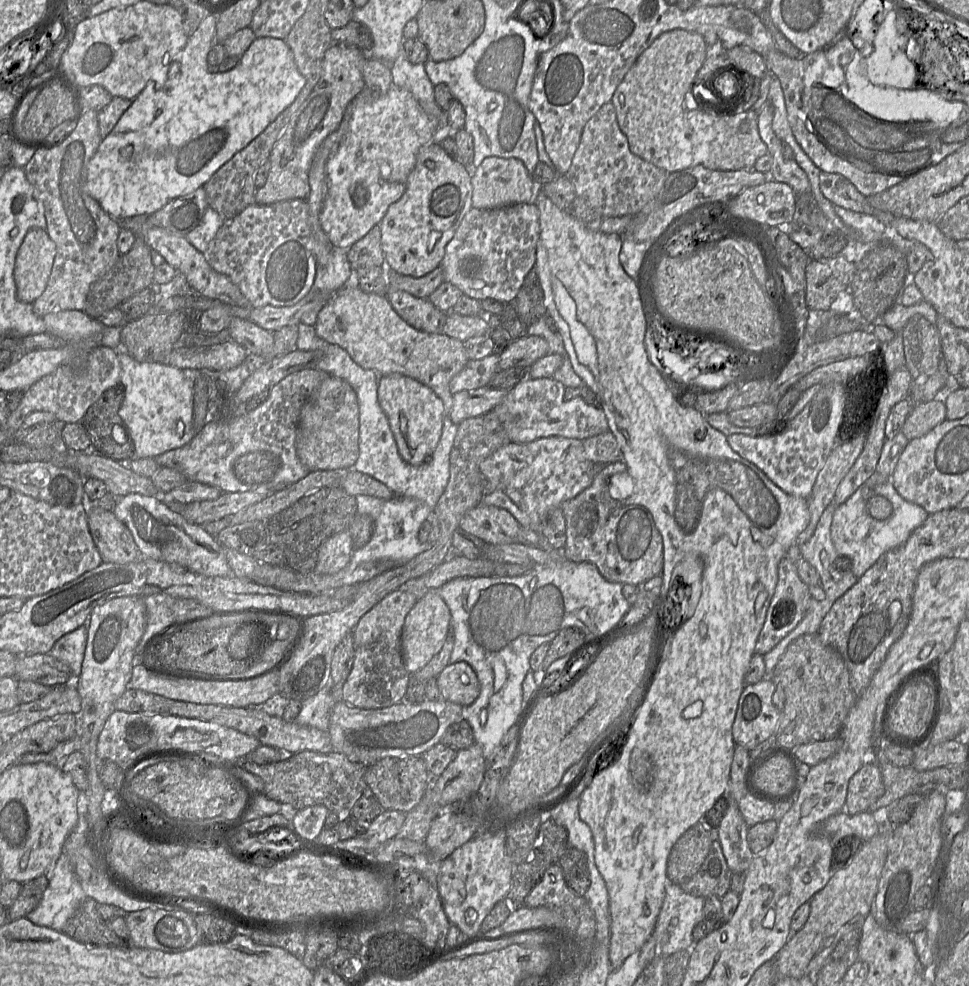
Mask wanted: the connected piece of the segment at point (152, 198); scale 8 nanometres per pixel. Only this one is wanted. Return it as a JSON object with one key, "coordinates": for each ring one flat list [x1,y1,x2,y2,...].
{"coordinates":[[207,15,193,34,188,36,187,43,181,52,177,54,170,65,160,72,160,79,153,79,142,92,134,98,131,106,121,116,114,129,102,139,96,153,88,164,87,191,95,199,102,209,115,220,124,220,137,215,150,215,171,200,187,195,202,187,211,176,238,151,246,147,265,128,273,122,278,115,290,106,306,84,305,77,299,72,294,62,293,53,285,40,273,37,256,37,249,48,240,57,238,64,227,72,209,73,207,71,207,55,215,41,216,24,218,17]]}

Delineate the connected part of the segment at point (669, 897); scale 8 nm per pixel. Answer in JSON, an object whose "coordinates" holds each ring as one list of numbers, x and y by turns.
{"coordinates":[[667,879,665,898,654,928,657,948,660,949,658,956,660,956,661,959,671,960,679,951,691,946,693,943,693,928,704,919,704,901,705,898,690,895,683,890,682,886]]}

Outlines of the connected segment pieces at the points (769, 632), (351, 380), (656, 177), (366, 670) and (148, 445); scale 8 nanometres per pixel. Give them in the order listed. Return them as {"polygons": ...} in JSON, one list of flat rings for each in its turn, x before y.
{"polygons":[[[783,558,778,565,777,586,755,645,755,654,768,653,795,629,806,614,810,598,809,586,801,580,795,564,789,558]],[[300,322,298,325,296,349,320,351,322,358,316,368,345,380,354,389,359,405,359,456,353,469,386,485,396,496,416,499,431,510,435,508,445,492,450,477,450,454,458,432,457,424,445,417,441,438,430,458,420,465,406,463,399,454,397,444,387,416,377,397,379,374,357,364,341,347,320,338,313,325]],[[608,102,585,124,565,176,574,186,576,196,585,199,602,217,613,218,638,214,659,194,668,174,630,151,627,137,618,125,615,107]],[[396,590,364,614,353,630,354,663,341,687,341,701,360,709,381,709,404,701,411,674,406,670,401,647,405,617,417,599,411,592]],[[122,348,117,353,122,369,120,384,124,388,124,399,118,414,134,442,134,457,155,458,188,444,195,436,193,396,201,373,165,363,139,362]]]}

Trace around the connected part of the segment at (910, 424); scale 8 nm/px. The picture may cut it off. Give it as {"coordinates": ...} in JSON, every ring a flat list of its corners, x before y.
{"coordinates":[[941,401,915,404,902,428,903,435,912,440,927,434,935,426,946,420,946,406]]}

